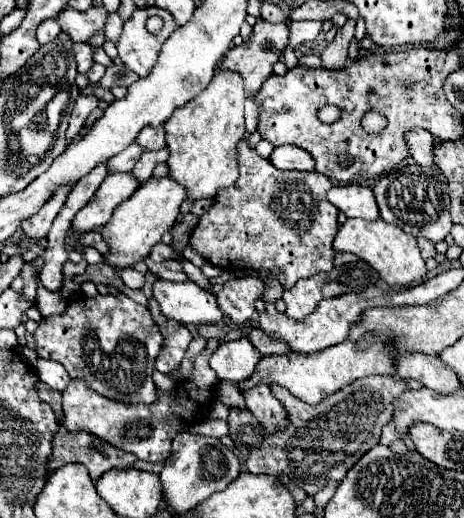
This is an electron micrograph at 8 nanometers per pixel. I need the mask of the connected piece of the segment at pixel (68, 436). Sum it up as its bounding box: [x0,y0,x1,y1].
[48,425,136,481]

